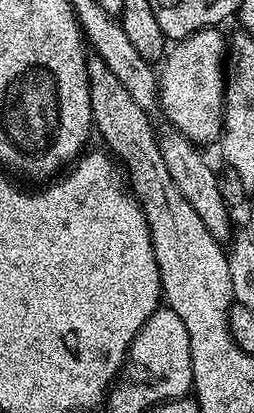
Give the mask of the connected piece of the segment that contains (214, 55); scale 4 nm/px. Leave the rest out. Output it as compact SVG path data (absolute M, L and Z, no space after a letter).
M218 28L199 30L174 42L158 74L158 104L165 121L197 145L216 142L224 130L227 39L219 32Z

